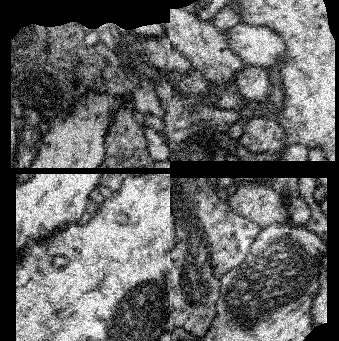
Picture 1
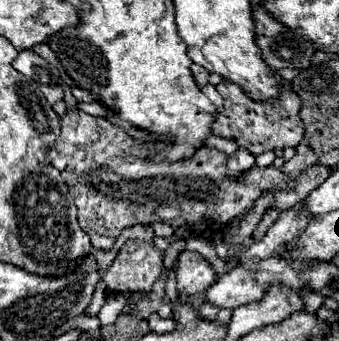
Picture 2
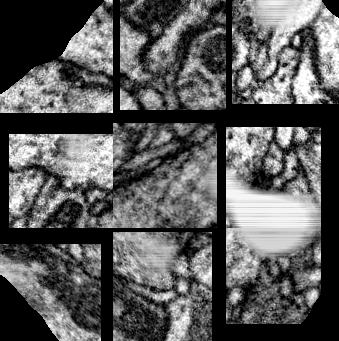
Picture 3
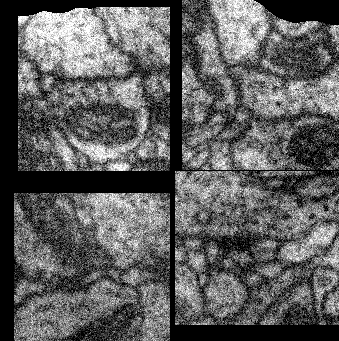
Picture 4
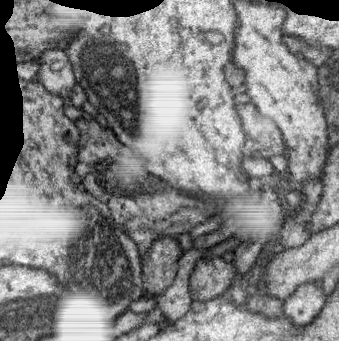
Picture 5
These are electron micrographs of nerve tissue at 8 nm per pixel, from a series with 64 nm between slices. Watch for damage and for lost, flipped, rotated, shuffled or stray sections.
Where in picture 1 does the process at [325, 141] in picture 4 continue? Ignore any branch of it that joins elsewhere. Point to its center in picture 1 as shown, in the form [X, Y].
[125, 143]

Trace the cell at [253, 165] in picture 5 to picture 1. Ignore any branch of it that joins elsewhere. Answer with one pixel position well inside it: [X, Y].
[160, 151]

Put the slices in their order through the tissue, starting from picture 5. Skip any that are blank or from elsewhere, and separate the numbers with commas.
5, 1, 2, 3, 4

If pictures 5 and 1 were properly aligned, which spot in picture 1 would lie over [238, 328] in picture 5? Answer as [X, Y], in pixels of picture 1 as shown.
[300, 92]

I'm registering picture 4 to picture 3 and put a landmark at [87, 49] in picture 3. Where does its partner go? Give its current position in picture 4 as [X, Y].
[233, 41]

